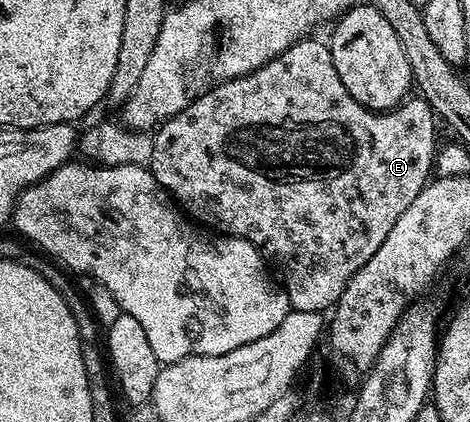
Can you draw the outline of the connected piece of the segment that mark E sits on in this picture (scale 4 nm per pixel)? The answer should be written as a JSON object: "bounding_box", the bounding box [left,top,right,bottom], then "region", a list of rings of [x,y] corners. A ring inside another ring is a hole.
{"bounding_box":[147,38,439,313],"region":[[[313,38],[300,39],[295,45],[276,55],[270,63],[265,63],[249,75],[227,79],[200,92],[196,99],[192,99],[179,113],[175,113],[175,117],[165,120],[156,128],[151,161],[147,166],[157,179],[157,184],[169,192],[190,220],[214,232],[235,235],[238,239],[251,241],[251,245],[259,249],[261,258],[265,260],[270,272],[284,287],[292,310],[325,313],[337,304],[351,277],[355,277],[355,273],[359,273],[359,269],[363,269],[363,265],[367,265],[367,261],[375,257],[379,245],[387,241],[387,233],[391,233],[395,221],[399,221],[399,216],[407,210],[407,205],[411,205],[411,201],[419,197],[419,193],[429,182],[435,167],[435,156],[439,150],[439,142],[437,143],[439,123],[427,100],[420,97],[406,97],[390,111],[372,111],[371,108],[355,101],[355,97],[347,93],[347,85],[343,85],[339,73],[335,73],[328,42],[321,40],[320,43]],[[401,131],[409,135],[409,139],[401,139]]]}

